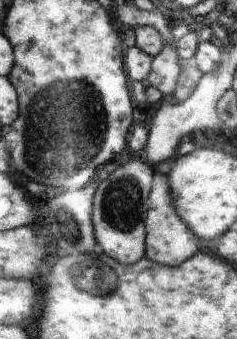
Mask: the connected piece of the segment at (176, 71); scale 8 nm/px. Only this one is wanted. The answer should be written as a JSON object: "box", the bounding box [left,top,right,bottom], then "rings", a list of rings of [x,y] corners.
{"box":[150,44,183,95],"rings":[[[167,44],[157,57],[154,57],[154,68],[150,75],[150,83],[157,86],[165,95],[173,95],[179,85],[179,77],[183,66],[179,65],[178,48]]]}

